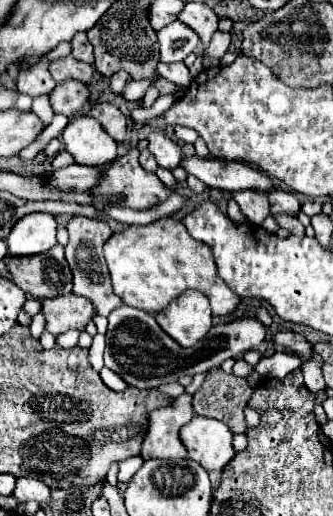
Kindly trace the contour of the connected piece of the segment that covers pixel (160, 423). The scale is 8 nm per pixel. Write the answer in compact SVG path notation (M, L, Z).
M182 394L176 398L176 402L168 408L154 410L150 414L150 426L148 434L142 442L142 458L186 458L186 448L180 440L180 428L190 422L194 416L192 410L192 394Z

